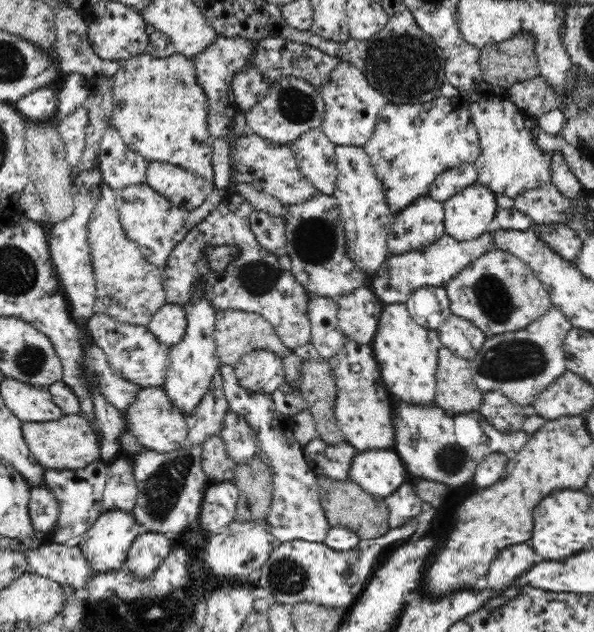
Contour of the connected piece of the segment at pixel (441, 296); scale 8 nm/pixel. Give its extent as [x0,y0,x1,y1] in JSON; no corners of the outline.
[404,287,451,330]

